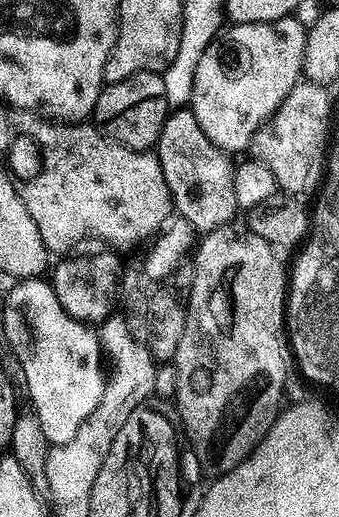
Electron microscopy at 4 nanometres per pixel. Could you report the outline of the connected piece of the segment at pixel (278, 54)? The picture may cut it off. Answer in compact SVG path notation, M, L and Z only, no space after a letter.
M288 16L276 22L228 25L219 37L211 41L209 48L205 48L201 60L197 60L189 109L197 118L201 132L205 132L205 136L217 148L226 150L228 155L235 156L238 150L248 149L258 126L270 117L281 100L295 87L295 83L300 81L307 32L304 23L299 23L297 19L298 17Z

